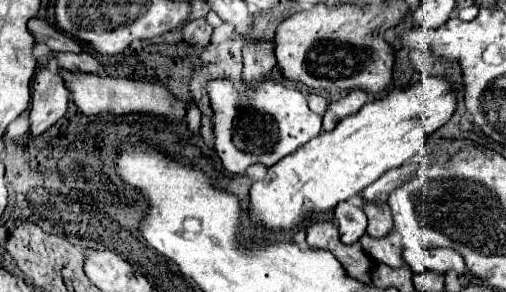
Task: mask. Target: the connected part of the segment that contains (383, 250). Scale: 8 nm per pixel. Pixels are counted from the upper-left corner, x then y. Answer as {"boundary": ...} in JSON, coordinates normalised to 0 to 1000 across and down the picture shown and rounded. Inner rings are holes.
{"boundary":[[[773,795],[769,808],[749,815],[749,822],[737,822],[737,815],[729,815],[729,808],[721,801],[721,808],[713,808],[709,829],[713,829],[717,856],[721,856],[721,863],[741,890],[741,897],[765,904],[769,918],[800,911],[789,795]]]}

